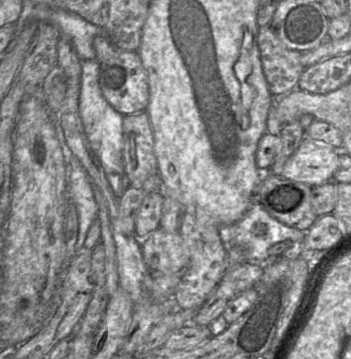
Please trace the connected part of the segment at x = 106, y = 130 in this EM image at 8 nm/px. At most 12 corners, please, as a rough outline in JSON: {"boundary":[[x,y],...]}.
{"boundary":[[82,61],[79,115],[105,174],[124,175],[123,119]]}

